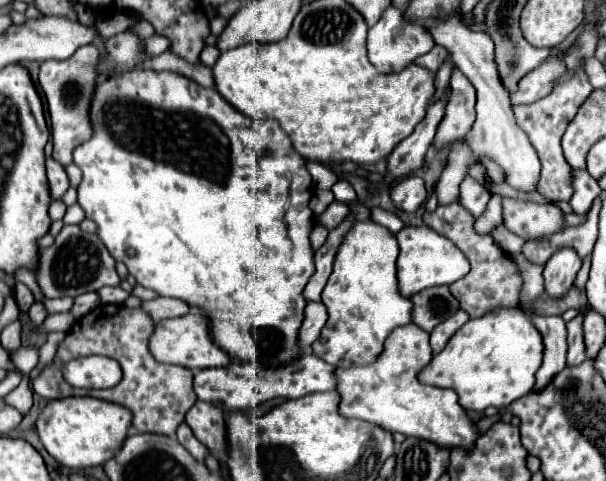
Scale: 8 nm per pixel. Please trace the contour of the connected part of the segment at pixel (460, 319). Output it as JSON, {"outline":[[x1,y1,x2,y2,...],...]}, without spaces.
{"outline":[[457,311,453,317,449,317,447,321,439,323,433,331,431,331,431,349,433,349,433,355,441,353,443,347,447,345,447,341,451,339,451,335,463,325,469,321,469,315,465,311]]}

